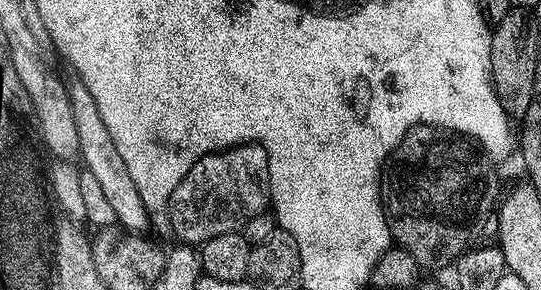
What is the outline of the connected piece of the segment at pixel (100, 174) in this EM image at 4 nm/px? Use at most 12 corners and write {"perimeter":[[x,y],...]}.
{"perimeter":[[70,82],[72,120],[85,169],[126,232],[151,229],[92,92]]}

